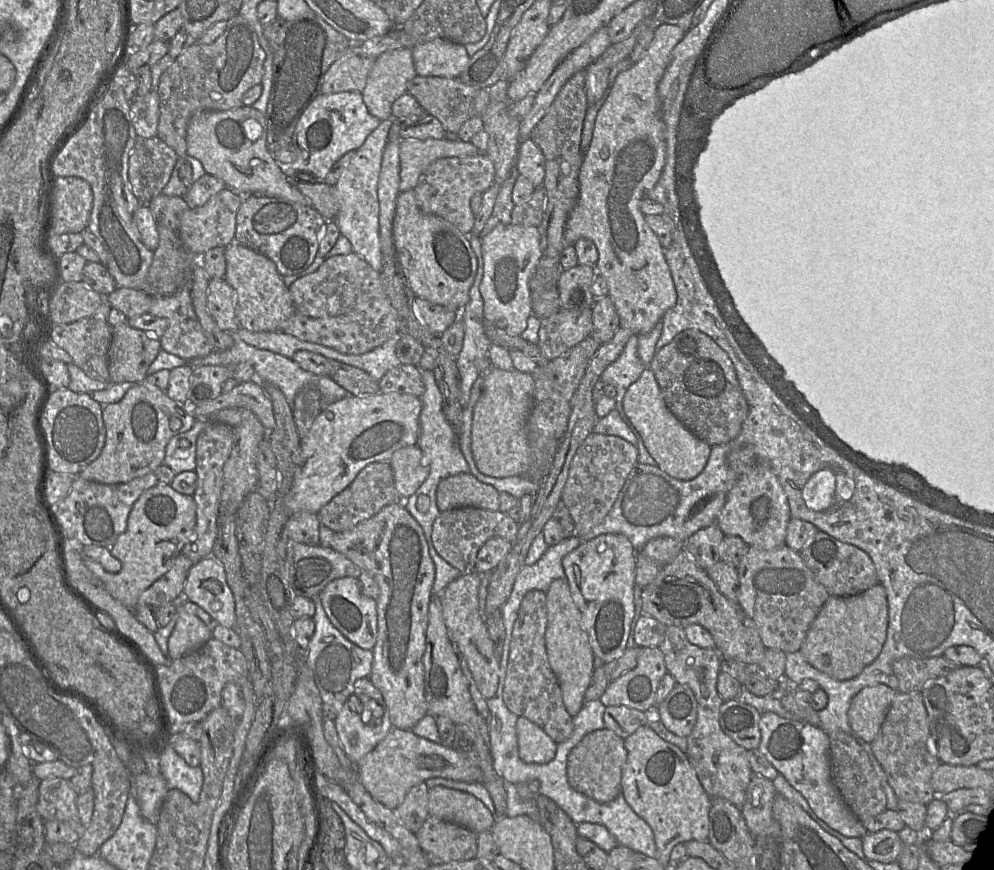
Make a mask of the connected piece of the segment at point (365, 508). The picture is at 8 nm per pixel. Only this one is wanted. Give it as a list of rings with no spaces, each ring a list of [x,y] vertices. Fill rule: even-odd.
[[[372,462],[357,474],[349,486],[323,506],[317,516],[319,522],[333,532],[343,532],[370,519],[382,508],[396,501],[398,501],[397,492],[389,462]]]

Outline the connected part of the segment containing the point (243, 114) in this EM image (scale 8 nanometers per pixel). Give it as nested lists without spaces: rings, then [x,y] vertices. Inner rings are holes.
[[[242,106],[225,111],[203,111],[196,114],[188,124],[186,142],[187,154],[190,157],[198,159],[207,174],[223,180],[227,188],[240,195],[242,202],[251,195],[261,195],[270,198],[287,199],[303,206],[311,206],[309,199],[291,184],[289,178],[283,173],[277,161],[269,153],[267,149],[267,125],[265,117],[252,106]],[[246,120],[254,120],[258,122],[260,126],[264,125],[266,127],[266,135],[262,135],[255,141],[249,140],[243,131],[243,124]]]

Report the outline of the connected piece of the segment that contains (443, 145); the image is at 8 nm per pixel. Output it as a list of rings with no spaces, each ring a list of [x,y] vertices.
[[[402,139],[400,143],[400,192],[412,190],[420,175],[434,161],[448,157],[477,156],[481,152],[472,142],[447,139]]]

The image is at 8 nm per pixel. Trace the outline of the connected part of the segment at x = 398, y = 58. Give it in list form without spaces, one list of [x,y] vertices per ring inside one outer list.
[[[411,48],[389,50],[380,55],[362,92],[369,113],[381,121],[395,118],[392,104],[407,93],[408,84],[416,75]]]

